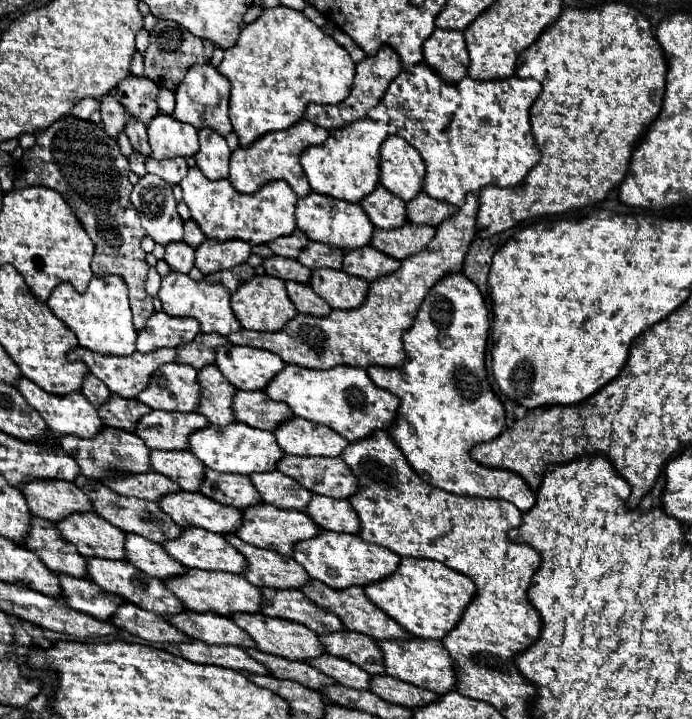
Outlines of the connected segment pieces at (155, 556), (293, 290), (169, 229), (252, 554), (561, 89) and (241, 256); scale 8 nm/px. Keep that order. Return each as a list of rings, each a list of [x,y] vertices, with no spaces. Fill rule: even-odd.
[[[126,534],[124,550],[126,550],[126,560],[130,564],[146,572],[148,576],[154,576],[160,580],[178,576],[186,570],[180,562],[170,558],[158,542],[148,542],[146,538],[140,538],[138,534]]]
[[[286,282],[286,290],[298,312],[312,314],[312,316],[326,316],[332,310],[328,302],[318,298],[318,294],[310,288],[310,284],[304,286],[300,282]]]
[[[146,174],[134,186],[130,200],[140,214],[142,228],[154,242],[168,244],[182,240],[184,222],[176,212],[176,200],[168,182],[156,178],[156,174]]]
[[[224,534],[224,538],[246,558],[248,566],[244,568],[242,576],[254,586],[300,588],[310,580],[306,570],[290,556],[250,546],[242,542],[236,534]]]
[[[610,2],[594,10],[564,8],[558,22],[544,30],[544,34],[520,54],[516,74],[520,78],[534,78],[542,84],[542,92],[530,108],[530,124],[540,150],[540,162],[528,172],[526,180],[514,188],[484,186],[480,190],[476,216],[478,238],[490,238],[528,218],[554,216],[592,206],[604,200],[610,190],[618,188],[628,172],[630,154],[638,136],[662,108],[666,58],[648,20],[626,4]]]
[[[208,238],[196,248],[196,266],[202,274],[212,274],[216,270],[234,268],[246,262],[250,256],[248,242],[208,242]]]

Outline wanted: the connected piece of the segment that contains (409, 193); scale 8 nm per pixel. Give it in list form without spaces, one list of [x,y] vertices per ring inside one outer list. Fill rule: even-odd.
[[[388,136],[380,148],[380,182],[386,190],[412,200],[422,190],[424,160],[404,138]]]

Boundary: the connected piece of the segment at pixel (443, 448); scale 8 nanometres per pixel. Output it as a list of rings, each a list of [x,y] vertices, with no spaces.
[[[450,272],[436,286],[432,286],[422,306],[418,308],[412,326],[402,334],[406,362],[398,368],[370,366],[366,372],[376,386],[398,396],[400,408],[396,410],[396,420],[388,428],[388,434],[424,482],[460,496],[508,500],[520,512],[528,512],[534,506],[534,492],[528,490],[528,484],[522,478],[512,472],[496,472],[470,458],[472,446],[486,440],[494,440],[504,428],[504,408],[492,392],[490,384],[486,382],[484,354],[488,328],[488,310],[484,306],[484,298],[478,286],[470,278],[466,278],[464,272]]]

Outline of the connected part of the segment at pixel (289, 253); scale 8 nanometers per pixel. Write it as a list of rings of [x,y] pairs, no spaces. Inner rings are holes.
[[[298,228],[294,230],[294,234],[288,234],[284,238],[276,238],[272,242],[268,242],[268,248],[284,258],[296,258],[298,252],[308,244],[308,238],[304,232],[300,232]]]

